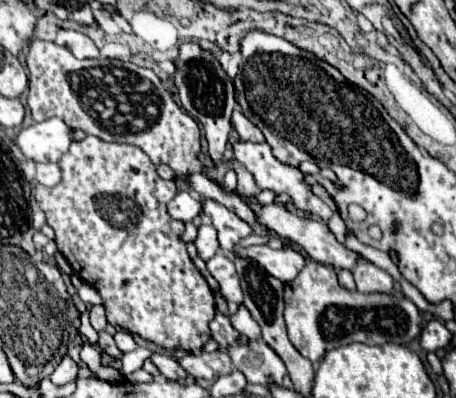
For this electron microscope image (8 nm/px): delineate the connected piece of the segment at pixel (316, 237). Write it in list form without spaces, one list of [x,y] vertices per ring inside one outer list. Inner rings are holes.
[[[253,198],[251,200],[245,200],[257,214],[259,214],[259,222],[263,226],[267,226],[269,230],[273,230],[277,236],[281,238],[289,238],[291,242],[299,244],[305,254],[309,258],[313,258],[315,262],[321,262],[321,264],[327,264],[327,266],[333,266],[335,270],[353,270],[353,266],[357,266],[357,258],[361,258],[359,252],[353,252],[349,250],[345,244],[341,244],[335,234],[329,230],[329,226],[321,220],[307,220],[307,218],[301,218],[293,212],[289,212],[287,208],[283,206],[277,206],[277,204],[269,204],[269,206],[259,206]]]

